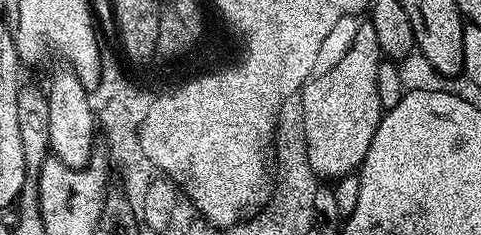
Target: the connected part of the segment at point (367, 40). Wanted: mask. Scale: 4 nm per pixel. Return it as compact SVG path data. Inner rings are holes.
M362 23L350 50L331 67L327 73L319 72L311 76L302 86L302 110L304 111L304 135L308 159L315 174L319 178L334 177L341 179L347 174L361 170L364 155L368 155L368 147L372 143L372 135L376 135L376 127L382 122L383 108L380 95L376 95L376 71L380 54L376 43L376 31L368 23Z

